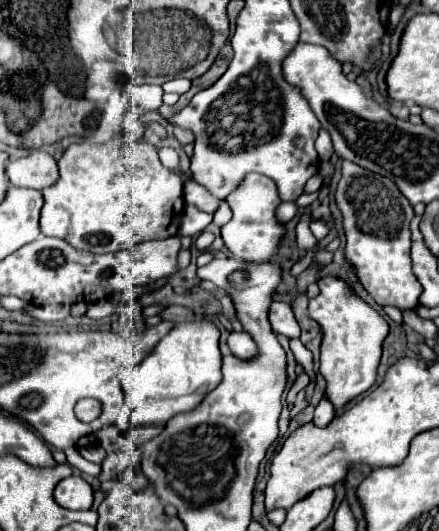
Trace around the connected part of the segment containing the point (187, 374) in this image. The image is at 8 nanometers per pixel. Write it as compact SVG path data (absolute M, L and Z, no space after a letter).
M198 312L194 322L178 322L140 364L124 370L120 382L124 388L124 404L130 408L130 422L134 426L168 422L174 414L196 408L222 380L218 338L220 330L216 324Z

